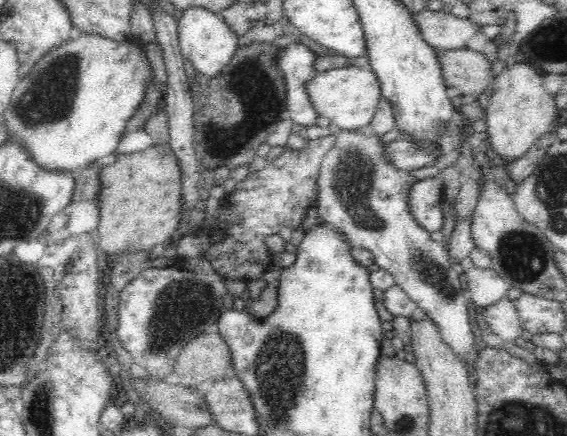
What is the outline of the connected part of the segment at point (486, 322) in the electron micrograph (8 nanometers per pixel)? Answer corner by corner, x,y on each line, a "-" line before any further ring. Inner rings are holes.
509,298
480,311
483,326
497,334
503,341
515,341
523,334
517,310

